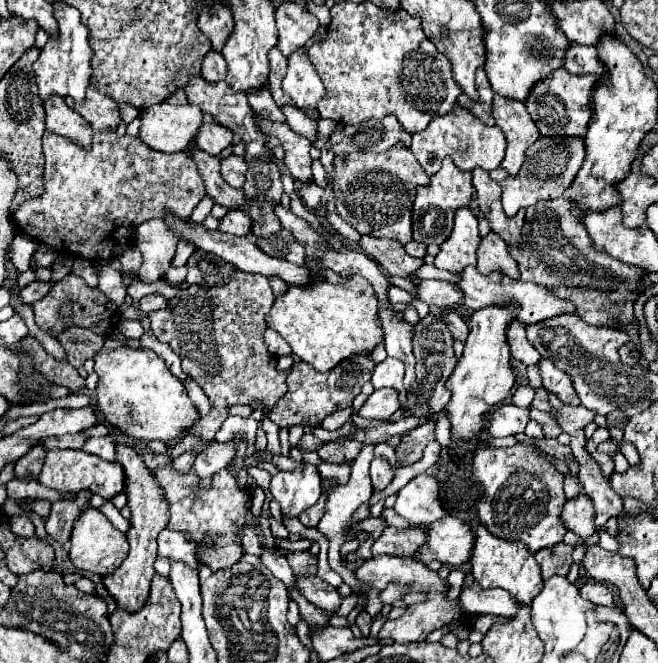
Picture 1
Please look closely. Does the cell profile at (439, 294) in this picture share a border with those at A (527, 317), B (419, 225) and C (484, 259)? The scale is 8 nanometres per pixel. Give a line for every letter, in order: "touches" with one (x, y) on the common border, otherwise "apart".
A: touches (462, 294)
B: apart
C: apart

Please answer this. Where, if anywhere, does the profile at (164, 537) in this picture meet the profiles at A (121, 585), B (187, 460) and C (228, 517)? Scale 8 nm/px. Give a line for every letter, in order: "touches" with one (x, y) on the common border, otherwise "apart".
A: touches (156, 540)
B: apart
C: touches (183, 533)

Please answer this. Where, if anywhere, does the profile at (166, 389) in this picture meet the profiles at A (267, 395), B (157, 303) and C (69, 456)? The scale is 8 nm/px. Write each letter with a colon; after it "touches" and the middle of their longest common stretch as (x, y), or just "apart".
A: touches (192, 425)
B: apart
C: apart

